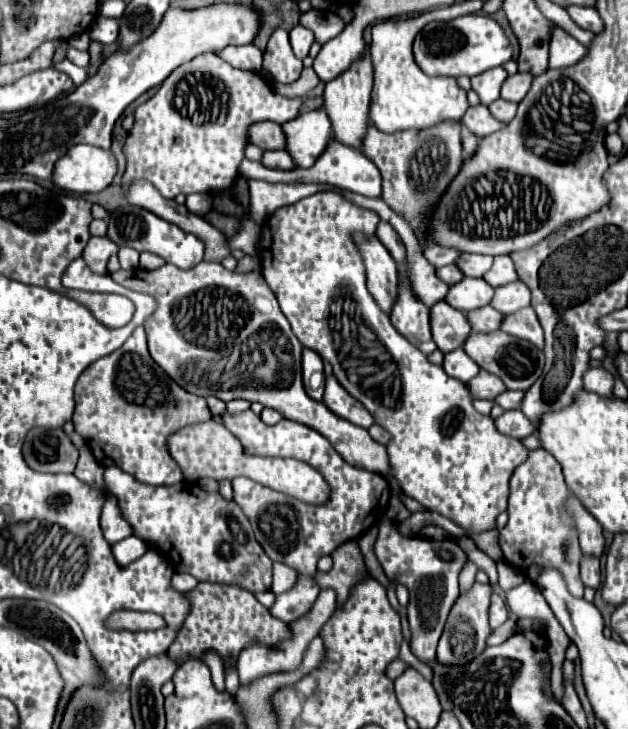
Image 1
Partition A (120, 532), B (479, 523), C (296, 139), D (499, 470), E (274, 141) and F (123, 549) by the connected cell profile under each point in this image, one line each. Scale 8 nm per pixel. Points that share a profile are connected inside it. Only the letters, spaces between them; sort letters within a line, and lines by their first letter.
A
B D
C
E
F

